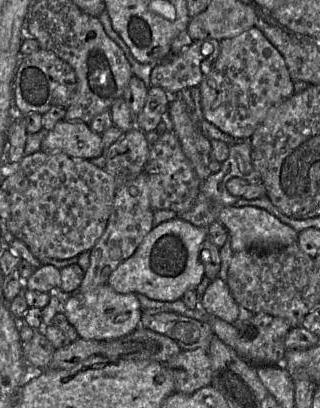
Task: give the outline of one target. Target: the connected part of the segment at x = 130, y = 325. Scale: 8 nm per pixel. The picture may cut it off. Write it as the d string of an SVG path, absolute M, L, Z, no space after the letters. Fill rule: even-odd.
M108 284L100 285L86 293L63 296L62 313L76 329L79 338L108 341L131 333L140 326L142 308L136 294L120 294Z

